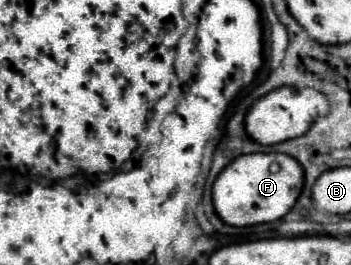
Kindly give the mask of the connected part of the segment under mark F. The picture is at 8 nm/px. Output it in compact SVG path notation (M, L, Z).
M242 154L232 160L216 178L212 204L220 220L228 226L254 226L280 220L294 206L302 192L304 170L288 154Z

